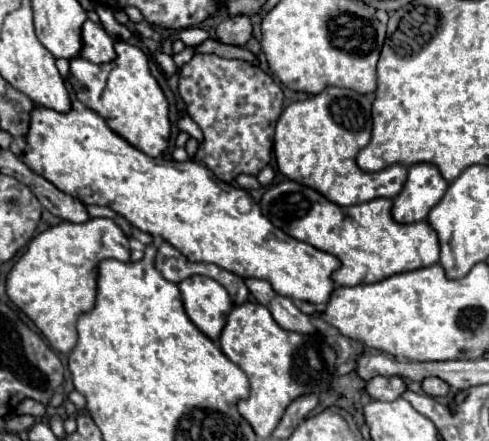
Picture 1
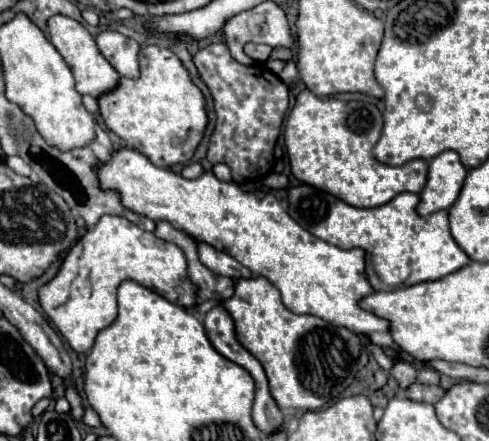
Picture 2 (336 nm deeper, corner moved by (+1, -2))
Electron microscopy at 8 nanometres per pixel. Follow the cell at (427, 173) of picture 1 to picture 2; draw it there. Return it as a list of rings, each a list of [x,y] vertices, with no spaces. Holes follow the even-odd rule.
[[[444,151],[428,163],[428,181],[420,191],[420,203],[416,207],[420,217],[428,217],[436,211],[448,209],[464,183],[466,167],[454,151]]]

